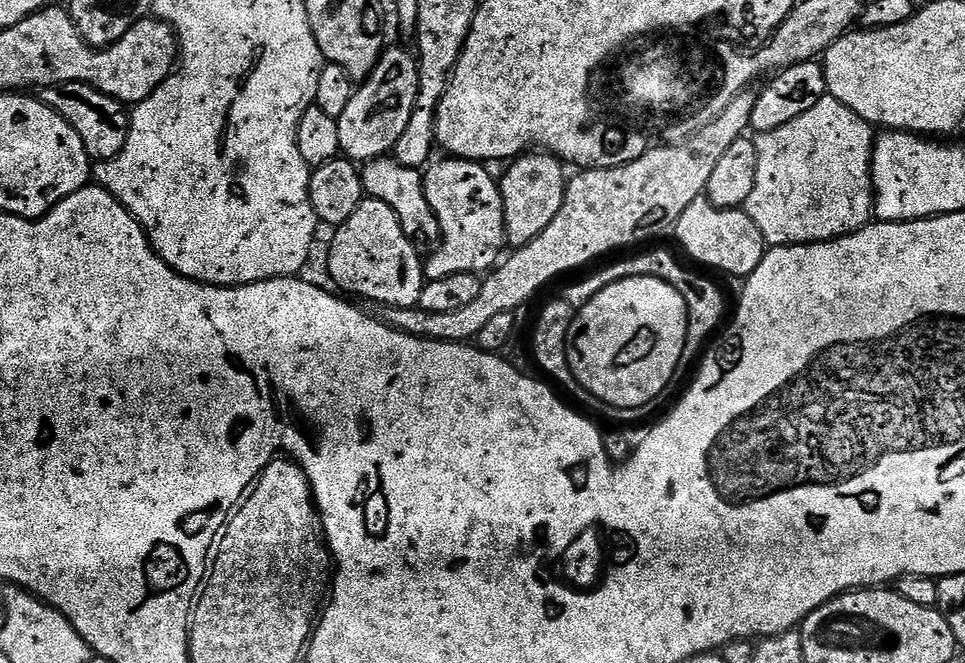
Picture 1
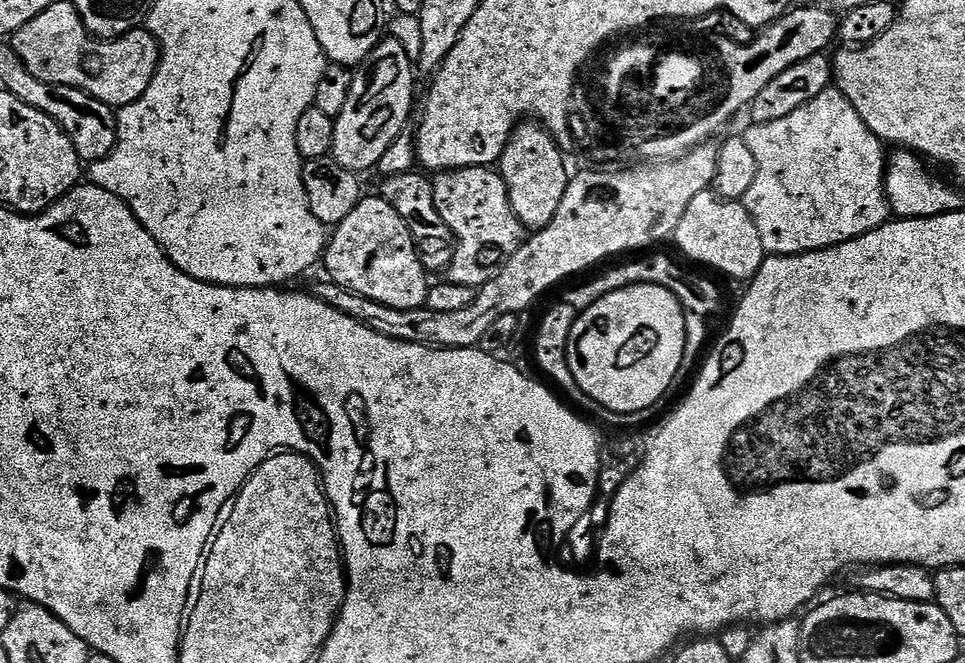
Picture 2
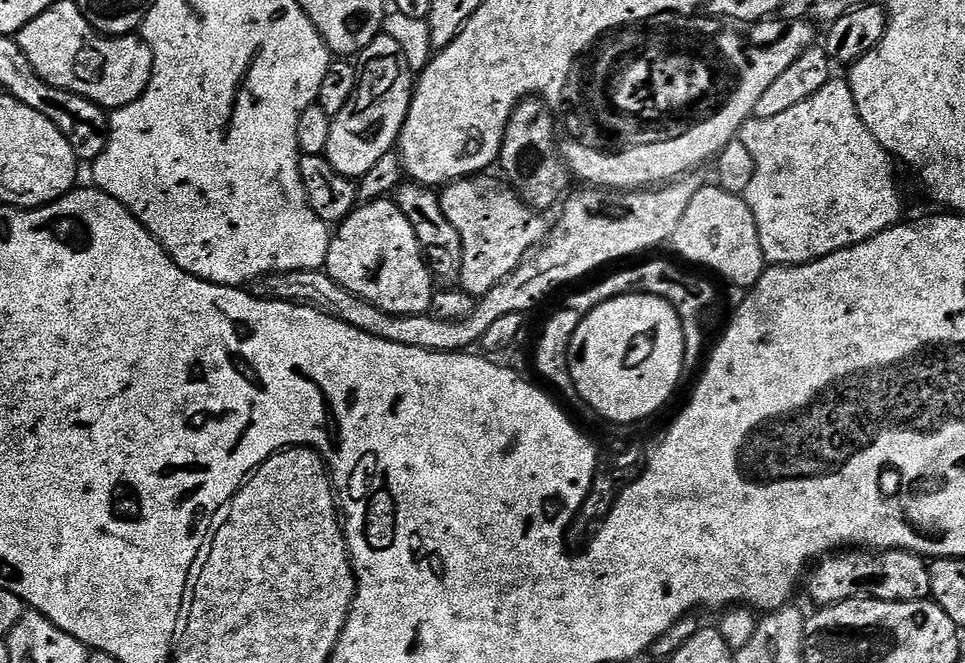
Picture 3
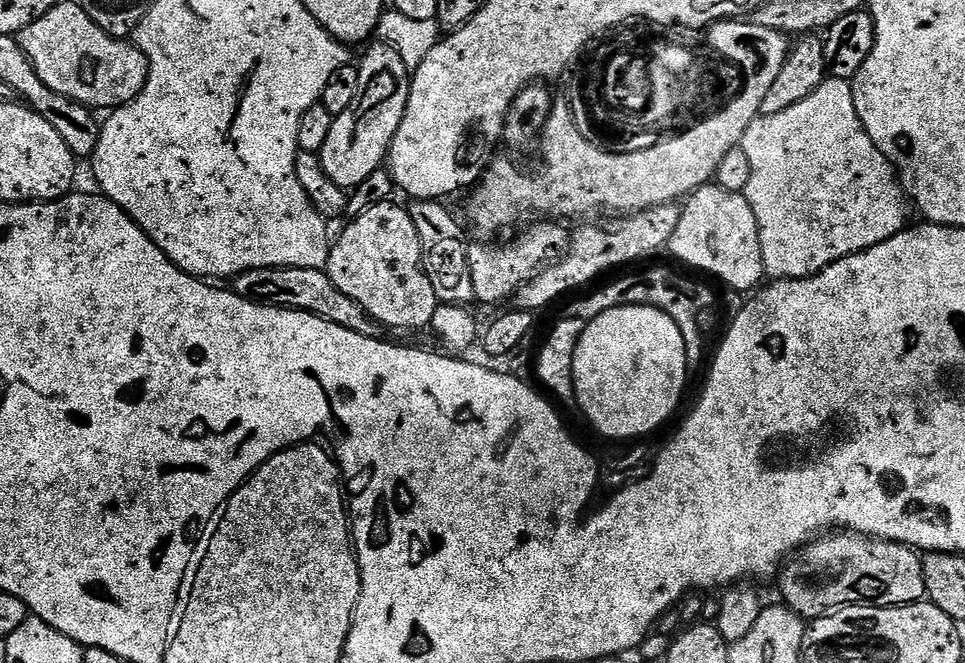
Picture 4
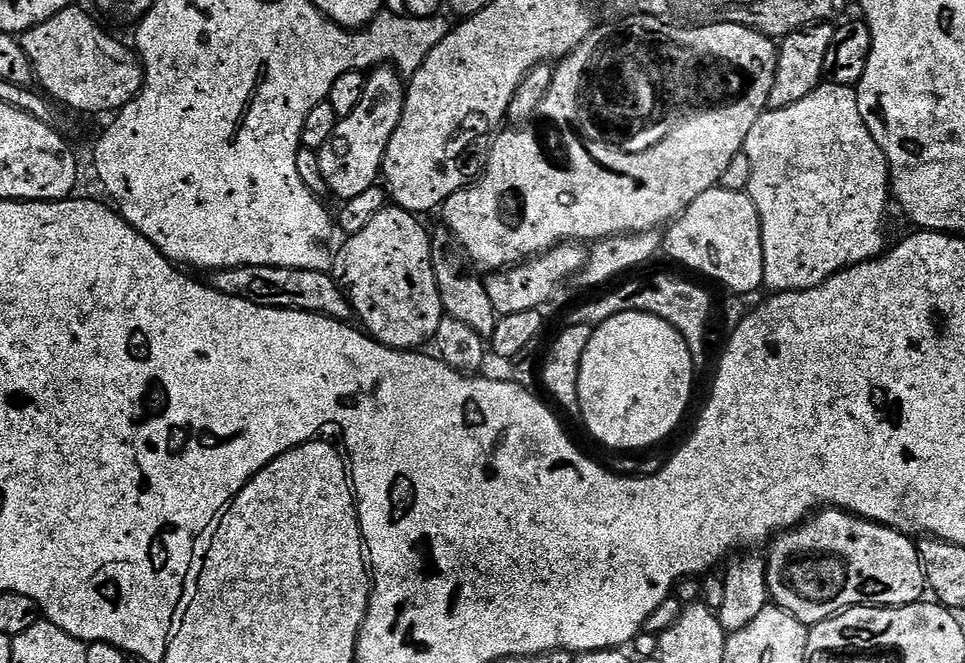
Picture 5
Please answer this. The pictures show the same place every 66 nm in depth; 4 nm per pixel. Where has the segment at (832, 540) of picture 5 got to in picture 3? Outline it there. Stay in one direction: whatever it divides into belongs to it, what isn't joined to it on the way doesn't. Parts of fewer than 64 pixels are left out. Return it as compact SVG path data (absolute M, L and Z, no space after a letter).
M840 550L829 554L807 573L806 588L807 584L808 596L816 606L841 604L843 600L910 602L927 600L932 595L925 557L895 550Z

